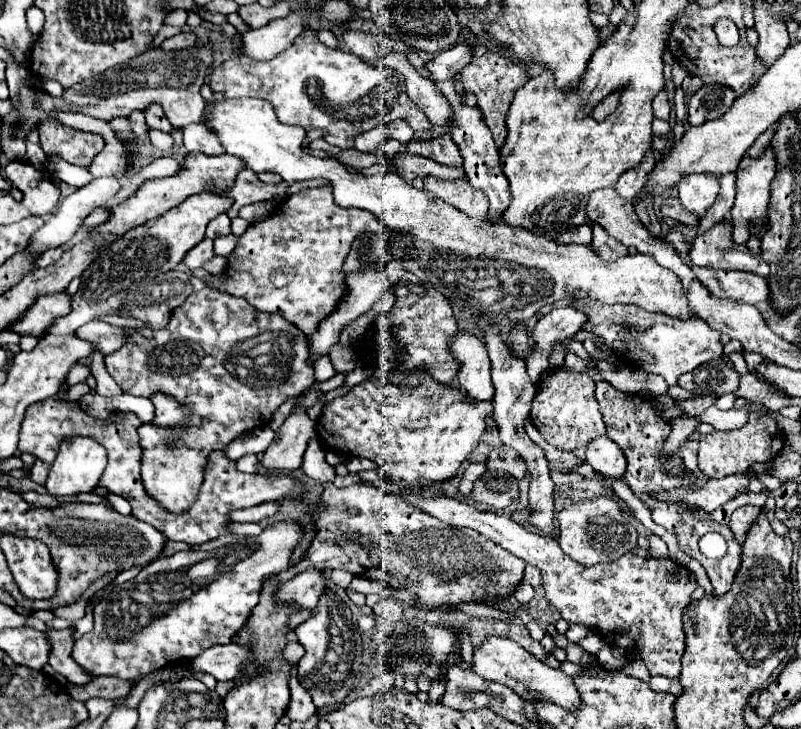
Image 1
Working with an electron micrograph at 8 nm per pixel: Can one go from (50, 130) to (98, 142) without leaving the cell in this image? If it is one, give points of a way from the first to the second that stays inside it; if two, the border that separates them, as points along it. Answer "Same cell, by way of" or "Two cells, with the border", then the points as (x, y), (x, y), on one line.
Same cell, by way of (56, 143), (62, 147), (83, 136)

